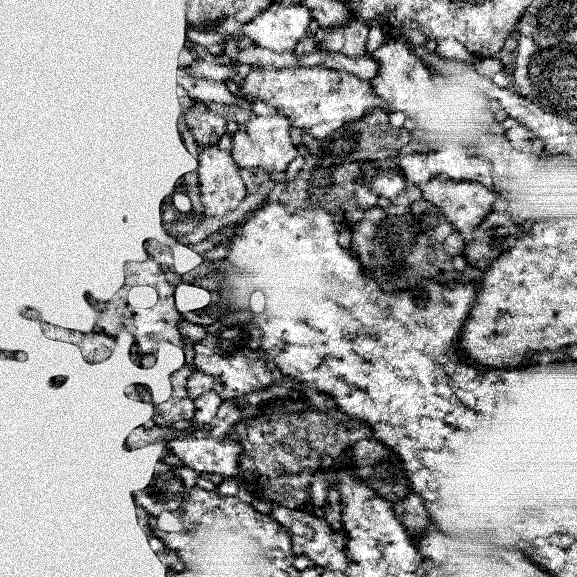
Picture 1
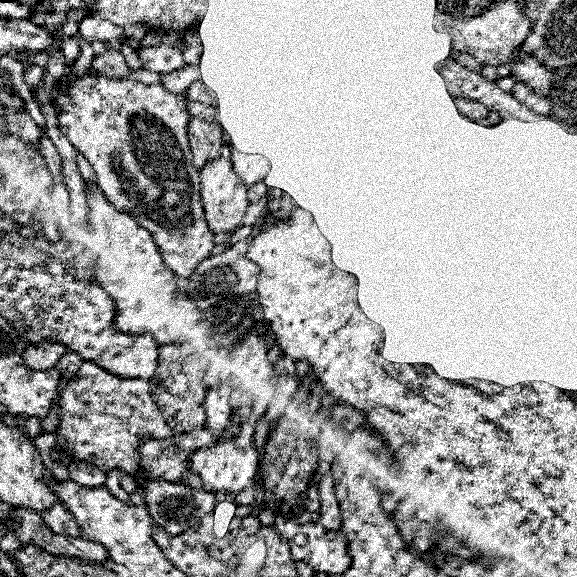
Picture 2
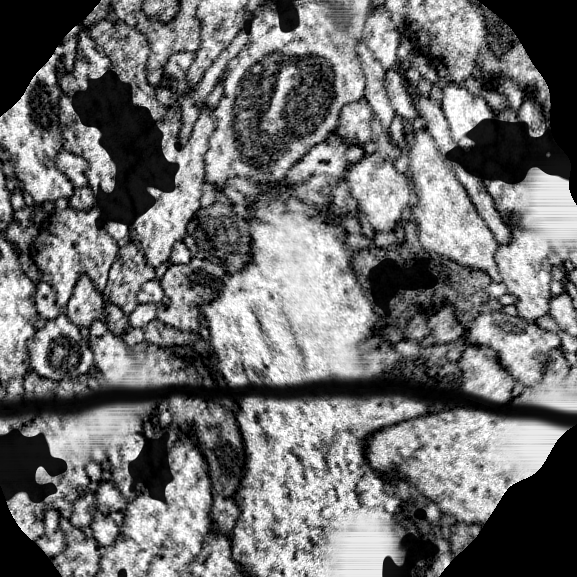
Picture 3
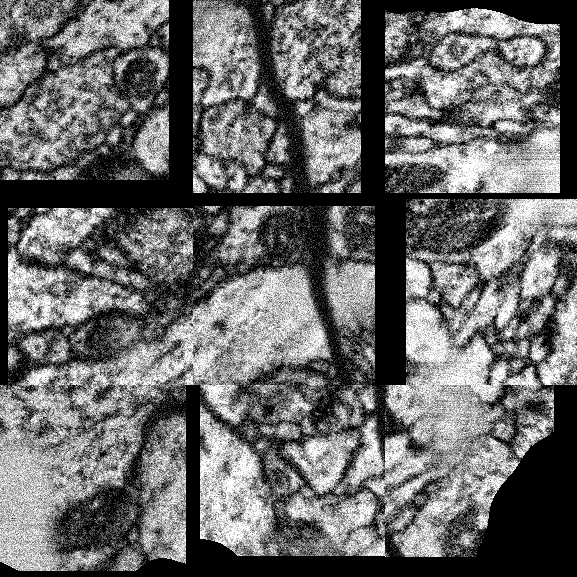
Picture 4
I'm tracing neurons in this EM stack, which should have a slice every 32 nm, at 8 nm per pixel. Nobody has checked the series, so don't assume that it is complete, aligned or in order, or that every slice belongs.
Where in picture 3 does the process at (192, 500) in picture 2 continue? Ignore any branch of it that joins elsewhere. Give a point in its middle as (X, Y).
(58, 351)

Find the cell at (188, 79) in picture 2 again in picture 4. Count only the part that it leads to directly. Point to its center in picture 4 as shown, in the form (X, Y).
(509, 302)

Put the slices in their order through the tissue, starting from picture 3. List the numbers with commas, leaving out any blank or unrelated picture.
3, 1, 4, 2

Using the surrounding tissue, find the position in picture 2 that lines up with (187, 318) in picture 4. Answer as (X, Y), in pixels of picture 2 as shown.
(329, 392)

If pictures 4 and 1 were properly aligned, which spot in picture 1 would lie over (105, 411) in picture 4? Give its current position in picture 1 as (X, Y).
(475, 420)

